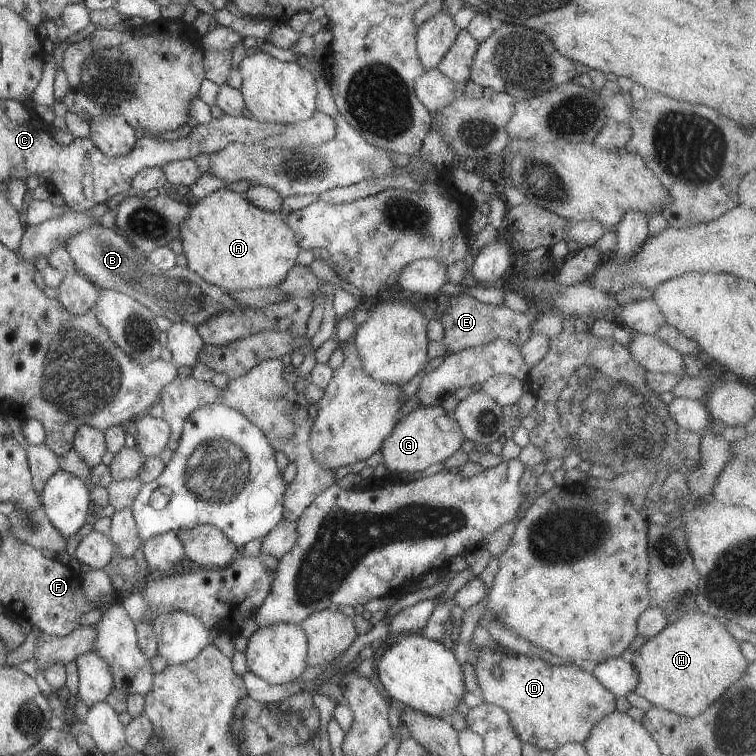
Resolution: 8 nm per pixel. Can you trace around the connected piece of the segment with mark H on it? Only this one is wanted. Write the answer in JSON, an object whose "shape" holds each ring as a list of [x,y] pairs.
{"shape":[[[691,610],[684,617],[665,625],[660,633],[647,639],[631,655],[629,661],[638,672],[638,685],[633,692],[648,700],[651,705],[674,712],[678,715],[694,717],[703,712],[721,692],[746,671],[749,662],[740,651],[740,643],[725,630],[723,623],[715,617]]]}

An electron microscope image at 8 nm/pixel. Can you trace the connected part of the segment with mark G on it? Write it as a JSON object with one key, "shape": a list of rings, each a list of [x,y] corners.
{"shape":[[[441,405],[419,407],[401,419],[383,439],[380,451],[387,472],[421,472],[435,463],[442,463],[454,452],[461,449],[464,436],[452,416]]]}

